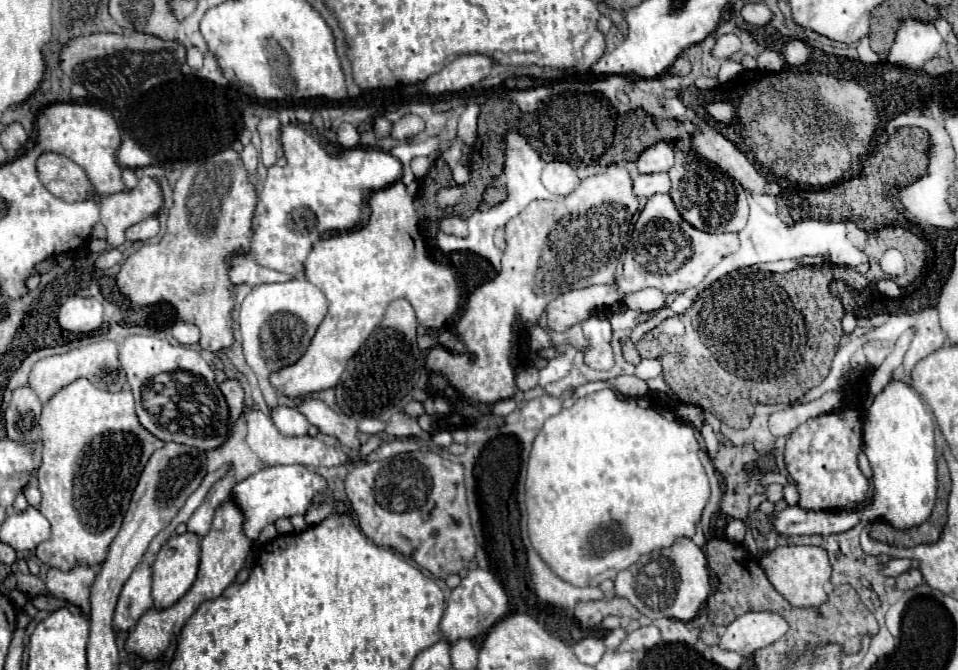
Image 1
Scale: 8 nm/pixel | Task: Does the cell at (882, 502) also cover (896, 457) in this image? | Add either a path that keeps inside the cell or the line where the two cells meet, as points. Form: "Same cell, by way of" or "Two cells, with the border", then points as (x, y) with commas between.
Same cell, by way of (895, 480)

